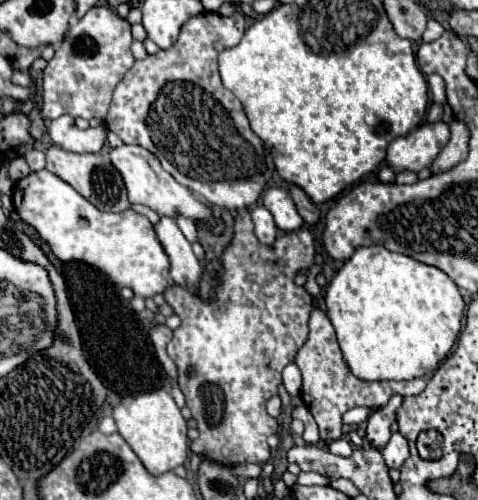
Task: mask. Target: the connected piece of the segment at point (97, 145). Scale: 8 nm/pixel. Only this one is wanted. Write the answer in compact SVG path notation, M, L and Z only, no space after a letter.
M61 115L59 119L53 119L49 123L49 137L51 141L73 153L101 153L105 141L107 141L107 127L89 127L81 131L75 125L75 119L71 115Z

